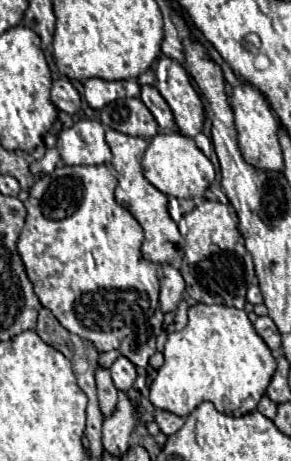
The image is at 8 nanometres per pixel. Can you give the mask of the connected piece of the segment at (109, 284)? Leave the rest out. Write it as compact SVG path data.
M111 164L59 166L51 174L43 174L29 190L27 218L17 242L17 252L43 308L51 310L63 328L93 342L99 354L117 350L121 340L143 326L159 306L157 268L141 256L143 230L131 212L115 202L115 186Z

